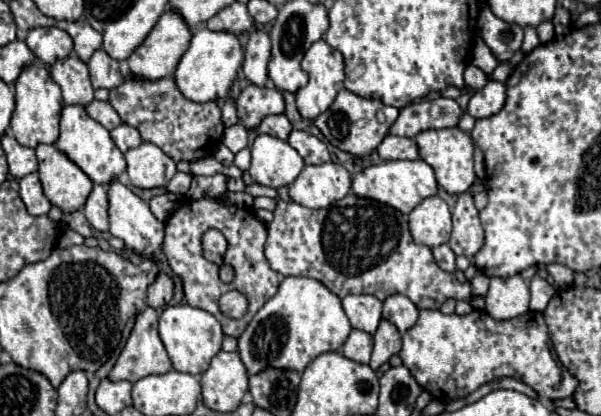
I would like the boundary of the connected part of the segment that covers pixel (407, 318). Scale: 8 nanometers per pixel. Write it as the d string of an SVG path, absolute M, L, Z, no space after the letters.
M396 293L384 301L382 317L386 321L392 321L400 329L400 333L404 333L418 321L418 307L408 297Z

